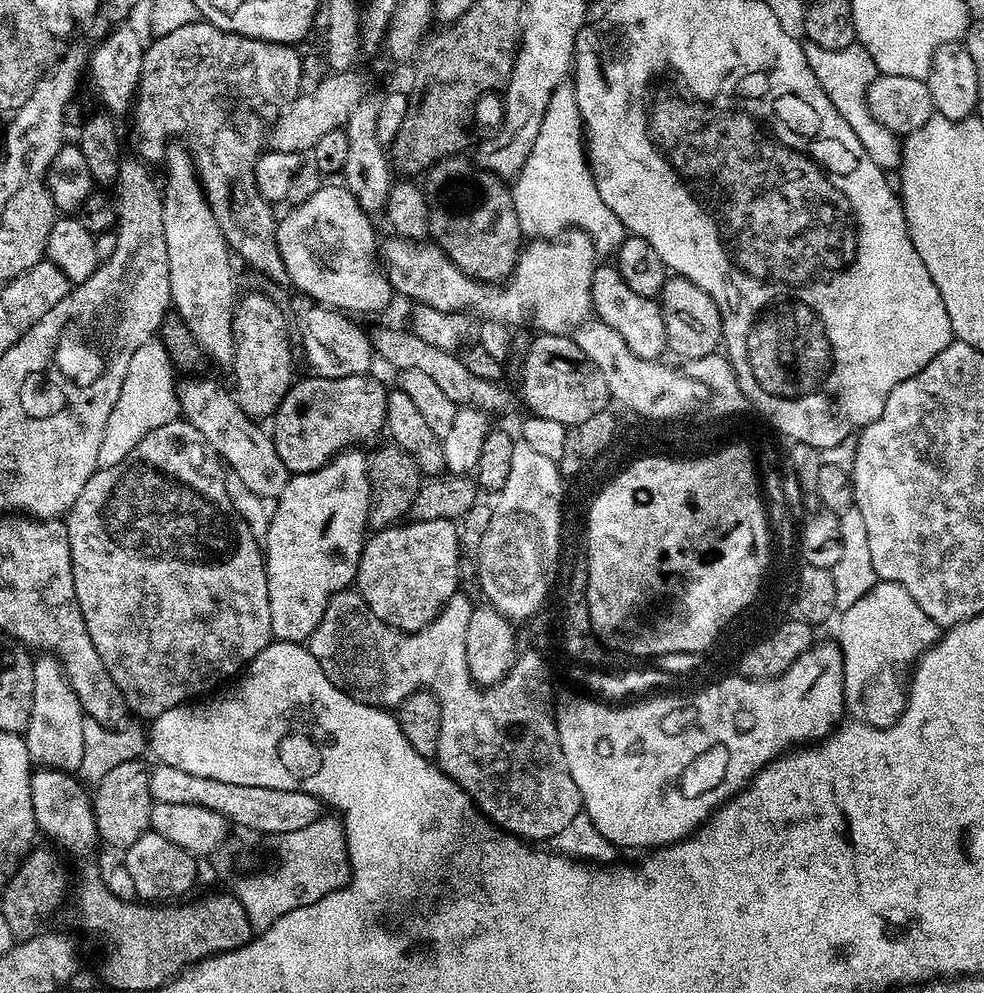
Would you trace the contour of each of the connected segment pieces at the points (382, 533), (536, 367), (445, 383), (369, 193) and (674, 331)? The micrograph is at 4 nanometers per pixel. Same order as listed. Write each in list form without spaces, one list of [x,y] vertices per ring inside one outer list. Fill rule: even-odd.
[[[409,519],[407,522],[395,523],[391,527],[373,531],[365,539],[354,588],[366,602],[368,609],[378,614],[382,622],[403,632],[417,632],[428,625],[440,613],[445,602],[458,591],[458,560],[461,555],[460,533],[451,520],[426,522]]]
[[[536,334],[533,337],[520,370],[520,392],[531,415],[570,425],[586,422],[586,418],[609,407],[606,378],[602,378],[598,366],[594,366],[594,362],[590,362],[590,358],[578,350],[571,335]]]
[[[376,328],[371,329],[370,339],[377,357],[386,360],[395,371],[402,369],[416,369],[427,374],[433,379],[446,398],[456,403],[459,407],[476,408],[487,412],[490,416],[502,414],[512,406],[512,396],[497,381],[482,379],[471,374],[466,366],[462,365],[459,355],[453,351],[444,350],[426,343],[416,336],[411,329],[405,328]]]
[[[365,98],[360,100],[358,106],[354,106],[350,118],[343,126],[346,134],[347,153],[342,180],[345,180],[343,180],[343,183],[346,185],[348,192],[354,194],[358,206],[362,206],[364,213],[371,218],[376,218],[385,211],[388,191],[391,190],[394,183],[394,172],[390,167],[385,145],[378,138],[376,127],[378,125],[380,103],[379,99]]]
[[[669,275],[667,282],[662,286],[658,303],[664,321],[666,322],[667,351],[681,356],[681,361],[687,362],[711,356],[721,347],[724,327],[718,306],[702,286],[694,286],[685,276]]]

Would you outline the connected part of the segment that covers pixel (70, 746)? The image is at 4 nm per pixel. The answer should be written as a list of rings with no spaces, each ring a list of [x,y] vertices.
[[[51,654],[39,655],[32,665],[34,695],[31,698],[30,722],[23,733],[29,759],[39,767],[76,772],[82,764],[84,711],[78,696],[64,675],[60,661]]]

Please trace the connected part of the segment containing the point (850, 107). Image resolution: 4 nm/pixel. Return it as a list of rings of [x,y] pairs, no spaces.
[[[808,42],[804,44],[804,53],[806,62],[810,62],[810,70],[814,70],[814,78],[818,78],[822,90],[826,90],[826,98],[830,98],[830,102],[834,102],[834,110],[846,118],[846,126],[854,130],[866,154],[870,154],[872,161],[882,169],[899,169],[901,141],[896,134],[874,120],[867,106],[867,90],[878,75],[874,58],[870,58],[858,42],[842,50],[822,50],[822,46]]]

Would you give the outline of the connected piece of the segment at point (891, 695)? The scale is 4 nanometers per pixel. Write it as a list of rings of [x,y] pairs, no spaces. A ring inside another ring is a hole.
[[[885,580],[878,582],[870,590],[870,594],[862,594],[862,598],[858,598],[858,602],[854,602],[854,606],[843,609],[839,613],[840,616],[840,637],[838,643],[840,653],[842,654],[842,666],[844,667],[844,702],[847,711],[851,713],[857,720],[861,720],[864,724],[869,724],[875,728],[889,728],[900,721],[900,715],[904,713],[904,707],[908,704],[908,685],[910,683],[910,673],[917,660],[928,648],[932,648],[936,641],[942,635],[941,628],[936,625],[934,618],[930,618],[926,614],[926,610],[922,610],[922,606],[918,606],[918,602],[914,602],[914,598],[910,598],[910,594],[906,594],[906,590],[902,590],[902,586],[898,586],[894,582]]]

